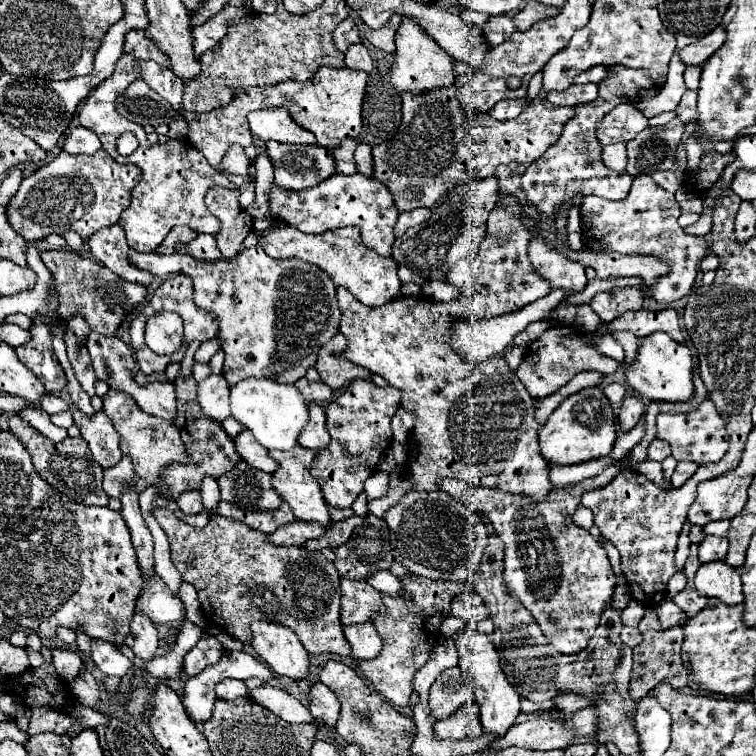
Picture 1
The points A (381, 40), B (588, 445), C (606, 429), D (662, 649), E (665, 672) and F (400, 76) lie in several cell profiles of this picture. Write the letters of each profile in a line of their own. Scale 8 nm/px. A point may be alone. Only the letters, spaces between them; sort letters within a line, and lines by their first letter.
A
B C
D E
F

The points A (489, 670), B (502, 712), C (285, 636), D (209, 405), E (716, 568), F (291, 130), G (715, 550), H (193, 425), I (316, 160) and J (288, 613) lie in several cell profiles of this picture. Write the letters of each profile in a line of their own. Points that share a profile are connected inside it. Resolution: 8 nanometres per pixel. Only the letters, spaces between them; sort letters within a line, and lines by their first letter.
A B
C
D
E
F
G
H
I
J

